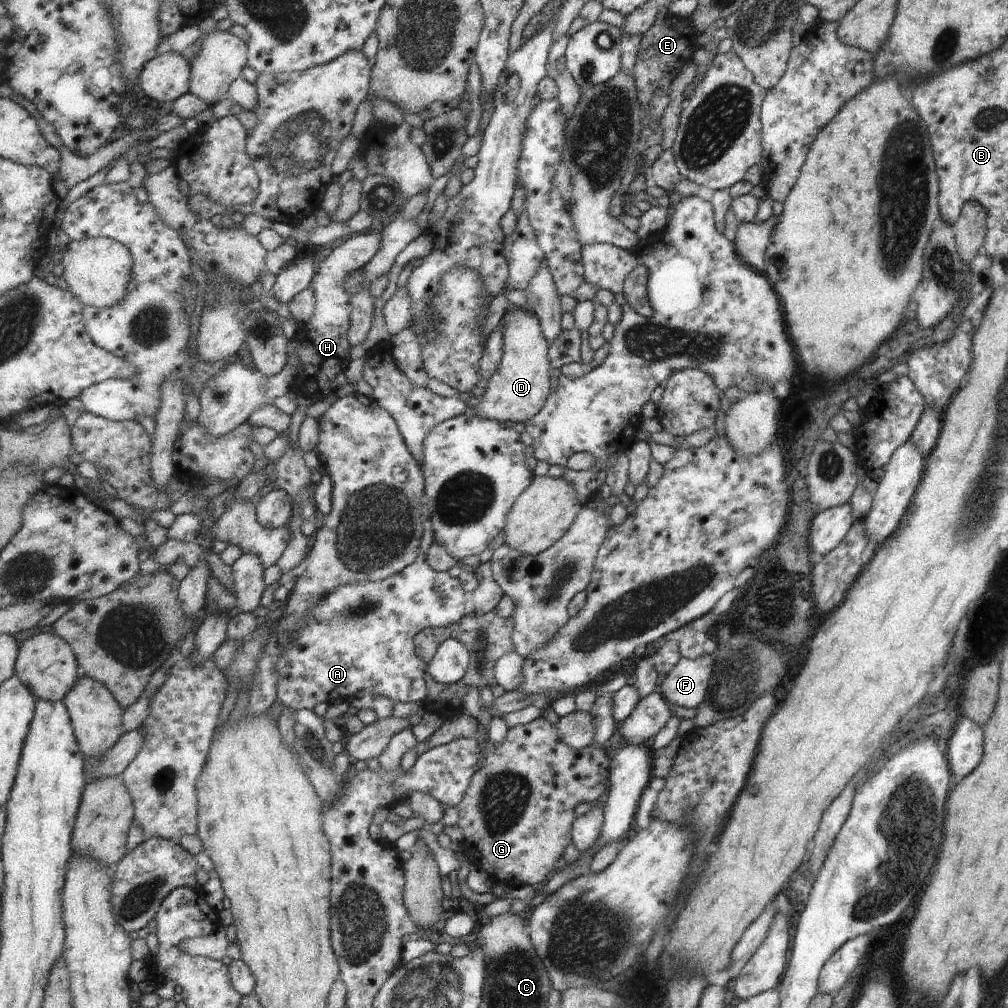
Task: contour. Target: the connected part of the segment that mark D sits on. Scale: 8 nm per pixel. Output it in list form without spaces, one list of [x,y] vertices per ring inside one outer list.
[[[516,307],[514,310],[507,310],[502,316],[503,320],[503,348],[504,355],[497,374],[485,383],[485,393],[481,396],[475,409],[475,416],[491,418],[499,422],[523,422],[526,423],[546,405],[550,397],[553,383],[549,368],[550,342],[545,336],[541,322],[535,312],[523,310]]]

